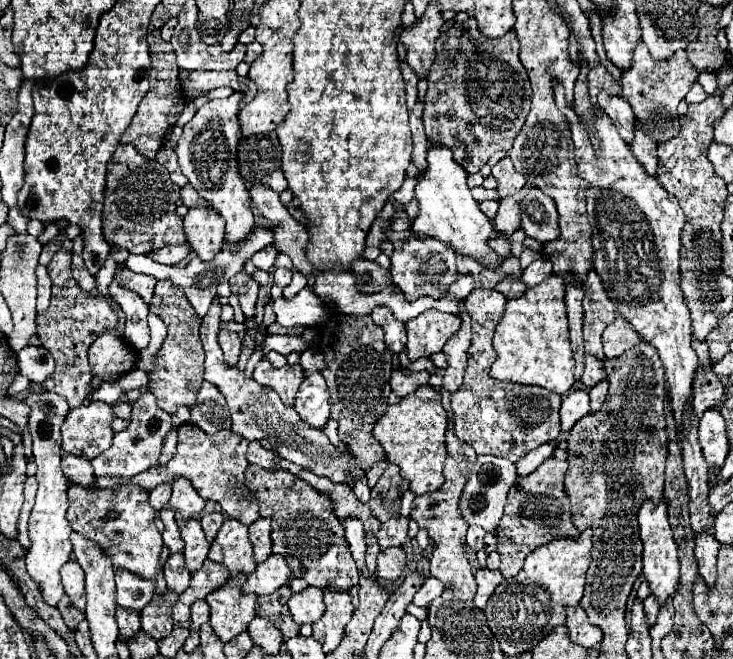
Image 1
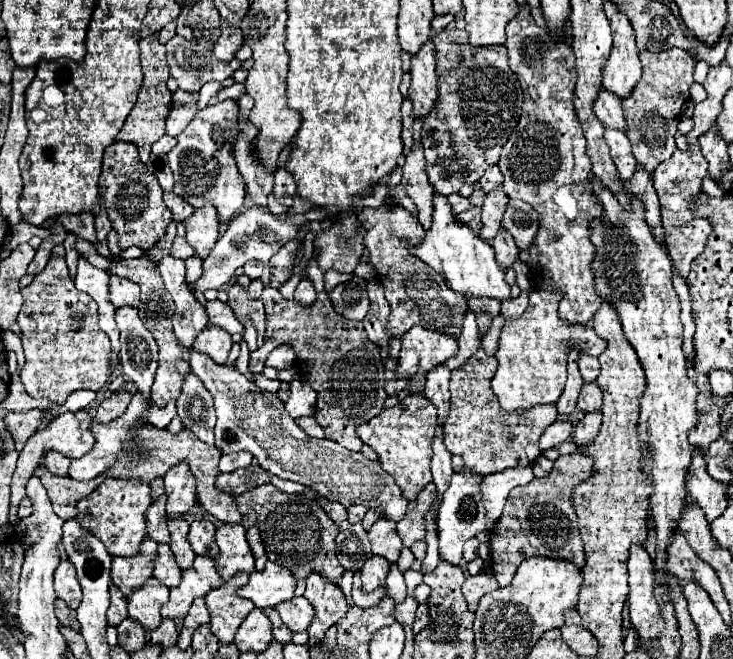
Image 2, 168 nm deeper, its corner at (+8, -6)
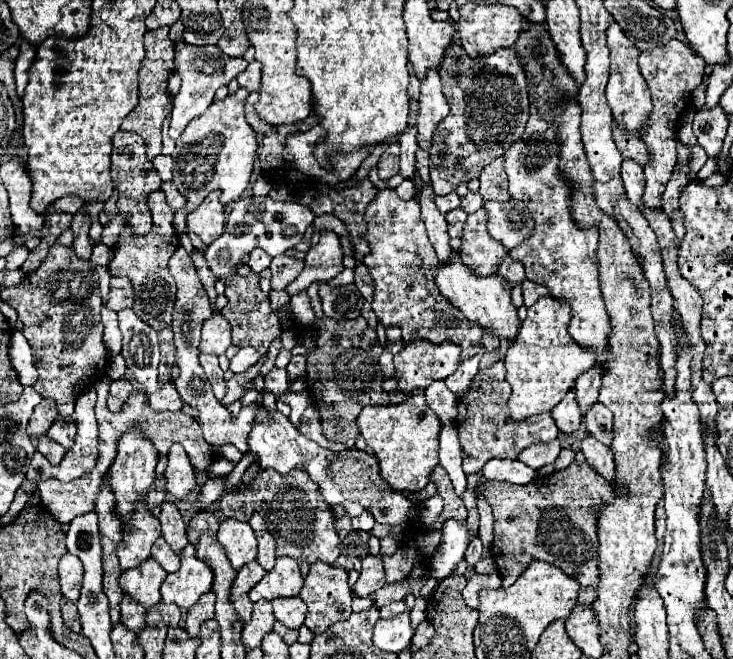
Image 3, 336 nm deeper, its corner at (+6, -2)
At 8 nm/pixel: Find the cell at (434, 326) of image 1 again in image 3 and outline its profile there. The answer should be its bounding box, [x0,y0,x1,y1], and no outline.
[394,340,460,394]

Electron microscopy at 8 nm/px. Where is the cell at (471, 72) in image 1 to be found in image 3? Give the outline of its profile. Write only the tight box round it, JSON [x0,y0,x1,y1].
[430,40,530,194]

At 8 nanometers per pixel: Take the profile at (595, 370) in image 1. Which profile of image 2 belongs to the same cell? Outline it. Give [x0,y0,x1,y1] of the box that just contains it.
[578,382,602,412]

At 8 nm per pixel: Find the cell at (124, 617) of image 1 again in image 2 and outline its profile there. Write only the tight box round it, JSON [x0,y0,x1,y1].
[108,586,128,626]

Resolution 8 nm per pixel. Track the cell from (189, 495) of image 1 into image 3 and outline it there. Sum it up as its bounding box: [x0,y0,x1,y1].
[164,446,196,498]

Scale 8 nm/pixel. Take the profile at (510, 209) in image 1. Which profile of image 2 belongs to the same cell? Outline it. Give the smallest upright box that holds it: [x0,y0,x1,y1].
[492,228,518,268]

